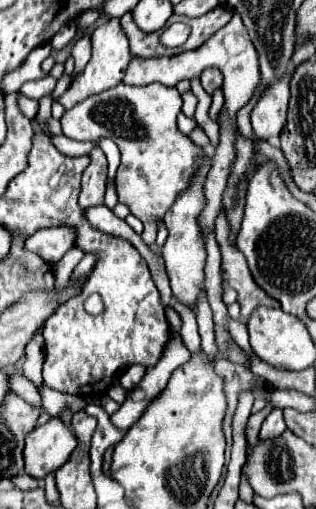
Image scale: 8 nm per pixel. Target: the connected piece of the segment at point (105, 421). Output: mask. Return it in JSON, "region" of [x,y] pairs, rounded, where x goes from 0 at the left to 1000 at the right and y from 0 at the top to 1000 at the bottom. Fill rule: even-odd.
{"region":[[[282,794],[269,806],[288,817],[301,817],[307,829],[313,829],[307,845],[294,853],[294,872],[288,872],[282,884],[288,902],[285,927],[288,935],[301,937],[307,931],[320,931],[320,904],[326,904],[329,888],[351,874],[367,874],[386,862],[386,853],[351,833],[345,813],[320,798]]]}

